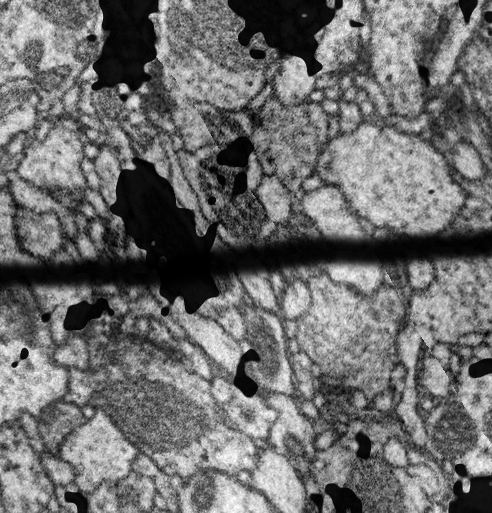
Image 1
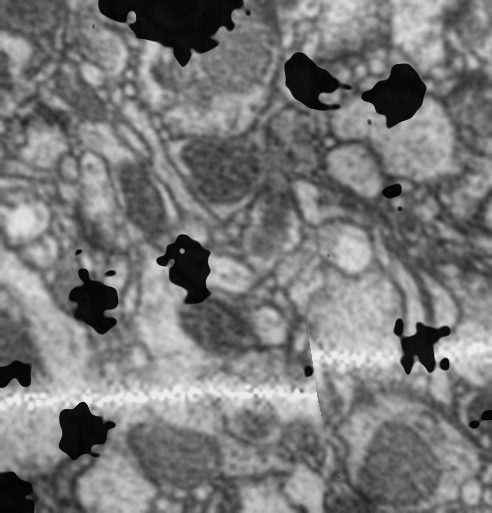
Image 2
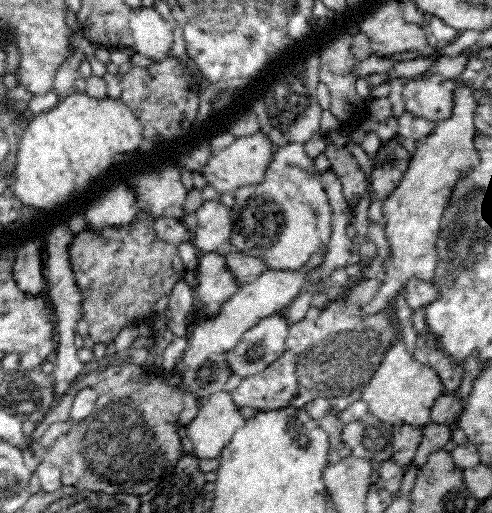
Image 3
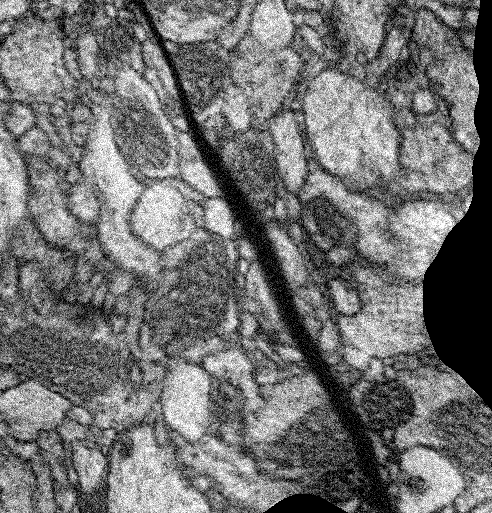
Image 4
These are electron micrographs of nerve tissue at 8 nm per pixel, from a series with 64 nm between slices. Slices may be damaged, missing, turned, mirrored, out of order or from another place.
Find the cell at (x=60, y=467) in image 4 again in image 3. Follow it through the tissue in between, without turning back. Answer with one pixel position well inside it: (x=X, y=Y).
(x=405, y=441)

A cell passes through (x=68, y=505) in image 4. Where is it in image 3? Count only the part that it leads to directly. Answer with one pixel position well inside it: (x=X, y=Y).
(x=389, y=475)

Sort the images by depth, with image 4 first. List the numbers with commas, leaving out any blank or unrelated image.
4, 1, 3, 2

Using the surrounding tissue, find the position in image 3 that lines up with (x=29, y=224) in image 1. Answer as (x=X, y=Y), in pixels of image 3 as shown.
(x=435, y=97)

